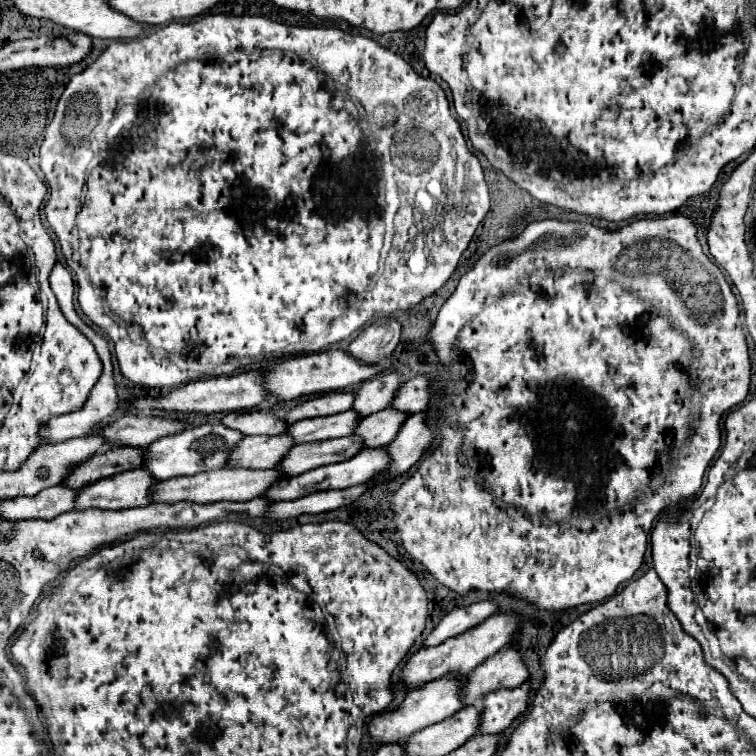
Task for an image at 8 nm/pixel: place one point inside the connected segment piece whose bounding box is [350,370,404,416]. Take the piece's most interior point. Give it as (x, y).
(372, 395)

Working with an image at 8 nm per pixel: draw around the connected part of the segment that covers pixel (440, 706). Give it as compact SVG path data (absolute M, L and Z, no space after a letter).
M436 680L432 684L426 684L424 688L416 688L406 694L404 702L396 710L386 710L382 714L376 714L370 724L368 724L368 734L378 742L378 744L396 744L402 742L404 738L412 736L414 732L432 726L436 722L442 722L450 718L454 712L458 712L464 704L460 704L460 688L462 680Z

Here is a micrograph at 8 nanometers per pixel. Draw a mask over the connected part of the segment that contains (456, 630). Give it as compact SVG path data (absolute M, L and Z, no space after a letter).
M482 600L482 602L476 602L476 604L464 606L464 608L454 608L426 636L426 640L422 642L422 648L426 648L426 646L438 646L438 644L446 642L448 638L460 636L466 630L474 628L476 624L484 622L488 616L496 614L496 612L498 612L498 606L492 600Z

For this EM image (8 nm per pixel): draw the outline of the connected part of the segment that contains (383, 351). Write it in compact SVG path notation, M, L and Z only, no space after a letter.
M384 318L360 330L358 336L350 342L348 354L360 360L362 364L374 366L390 358L398 342L400 342L400 324L394 318Z

